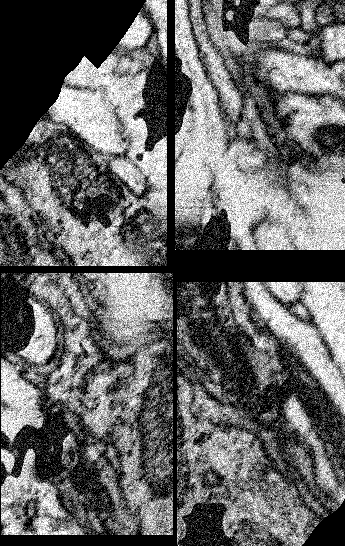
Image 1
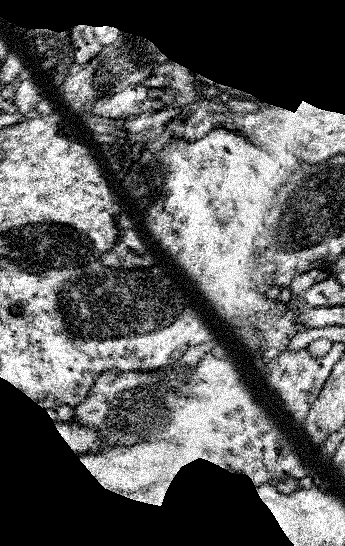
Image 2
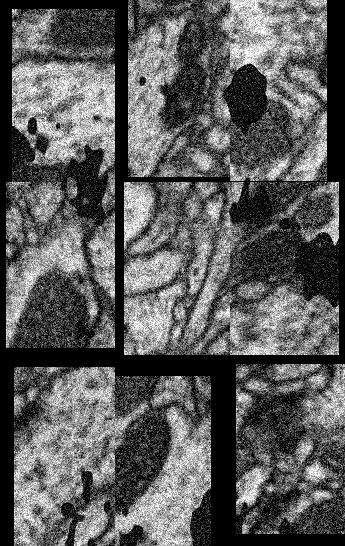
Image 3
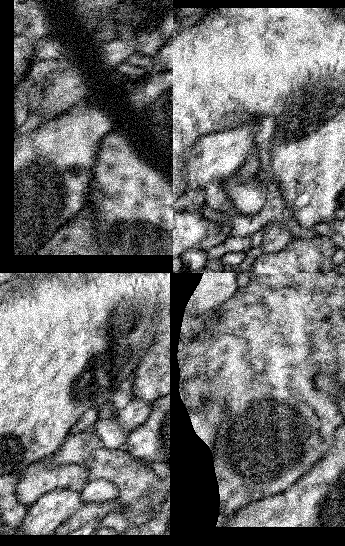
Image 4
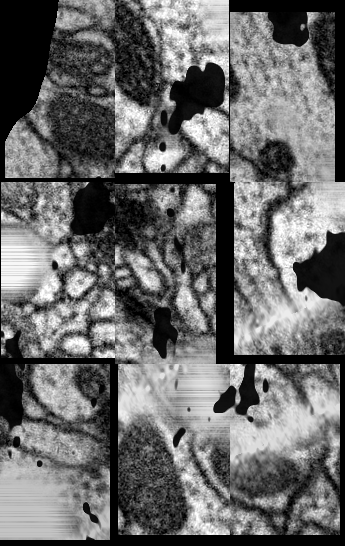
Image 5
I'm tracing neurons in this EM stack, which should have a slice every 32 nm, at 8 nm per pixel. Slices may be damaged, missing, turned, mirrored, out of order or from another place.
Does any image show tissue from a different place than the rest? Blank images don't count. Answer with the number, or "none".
1

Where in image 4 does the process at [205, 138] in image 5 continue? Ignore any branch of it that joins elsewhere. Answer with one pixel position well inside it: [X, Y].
[215, 158]

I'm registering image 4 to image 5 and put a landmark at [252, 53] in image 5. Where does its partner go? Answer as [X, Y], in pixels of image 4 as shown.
[64, 347]

